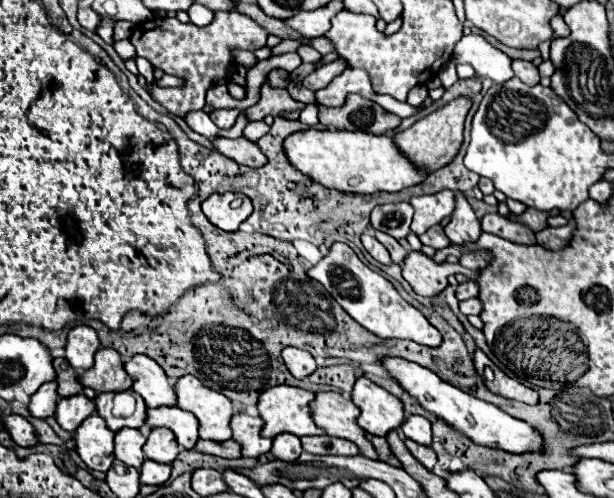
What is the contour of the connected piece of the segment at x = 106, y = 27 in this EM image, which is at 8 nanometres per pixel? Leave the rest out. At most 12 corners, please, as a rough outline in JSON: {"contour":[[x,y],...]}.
{"contour":[[102,19],[96,29],[106,43],[114,45],[112,23],[114,19]]}

